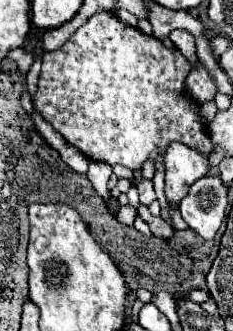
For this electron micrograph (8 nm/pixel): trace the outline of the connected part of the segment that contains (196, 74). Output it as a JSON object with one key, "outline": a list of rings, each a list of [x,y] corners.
{"outline":[[[200,61],[192,67],[190,77],[186,79],[186,87],[188,87],[188,93],[198,103],[206,103],[206,101],[214,99],[214,95],[216,95],[216,85]]]}

